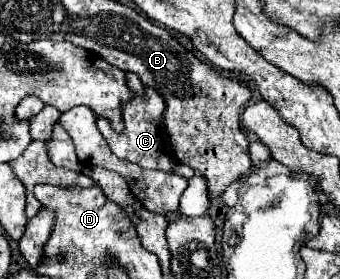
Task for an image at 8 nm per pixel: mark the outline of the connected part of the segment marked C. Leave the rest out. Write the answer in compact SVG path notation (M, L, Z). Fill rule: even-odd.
M143 85L143 95L135 95L131 101L123 103L125 129L121 133L117 133L111 127L111 121L105 119L105 117L97 117L97 127L103 133L103 137L107 139L111 151L117 157L127 159L127 161L137 163L137 165L147 167L147 169L173 171L175 159L173 159L173 153L171 153L171 143L169 143L169 137L167 137L167 129L165 129L165 109L167 109L165 99L155 89Z

